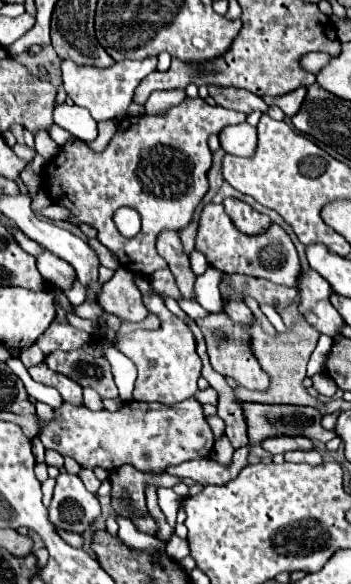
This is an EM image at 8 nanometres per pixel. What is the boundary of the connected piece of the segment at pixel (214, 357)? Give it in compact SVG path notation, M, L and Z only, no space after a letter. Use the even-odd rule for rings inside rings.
M225 312L219 314L209 314L207 318L199 320L199 328L205 334L205 342L207 342L207 352L209 352L209 360L211 366L223 374L223 376L231 376L233 380L237 380L241 386L251 388L251 390L265 390L269 386L269 378L267 374L261 370L261 366L255 362L255 358L251 358L251 350L247 346L249 342L249 328L243 328L235 322L231 322ZM213 330L223 330L227 334L227 340L219 340L213 336Z

